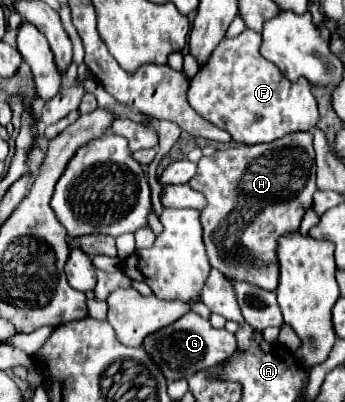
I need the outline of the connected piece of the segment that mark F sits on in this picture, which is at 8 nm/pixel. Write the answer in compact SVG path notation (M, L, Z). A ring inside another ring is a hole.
M245 29L235 38L225 38L209 60L191 78L187 102L205 120L227 130L239 144L261 144L291 132L313 130L319 120L317 100L307 82L289 82L279 68L259 52L261 34Z

